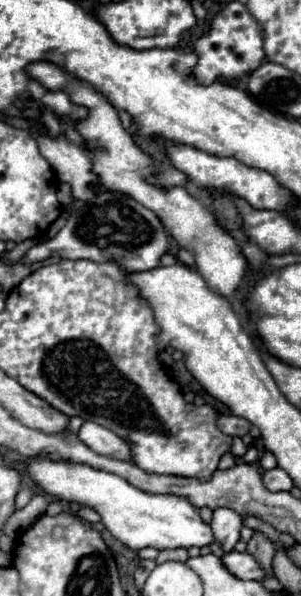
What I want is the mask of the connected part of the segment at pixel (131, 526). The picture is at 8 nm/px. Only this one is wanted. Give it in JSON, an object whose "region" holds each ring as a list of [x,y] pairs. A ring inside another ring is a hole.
{"region":[[[33,457],[29,463],[29,475],[37,481],[37,485],[59,499],[75,501],[95,509],[101,515],[101,523],[109,529],[109,533],[119,539],[129,549],[177,549],[177,547],[207,547],[215,541],[213,531],[203,519],[199,511],[189,503],[189,499],[179,495],[149,495],[145,491],[137,491],[131,483],[125,483],[119,475],[109,475],[107,471],[97,471],[93,467],[51,461],[47,457]]]}

